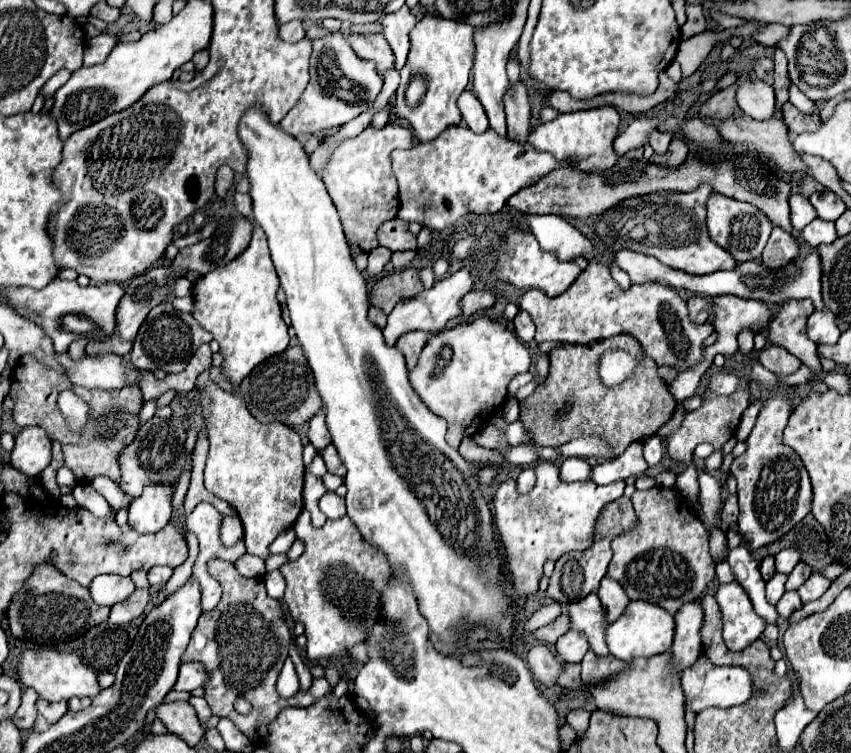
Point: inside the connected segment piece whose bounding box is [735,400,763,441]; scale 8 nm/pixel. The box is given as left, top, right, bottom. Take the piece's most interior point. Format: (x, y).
(747, 422)

